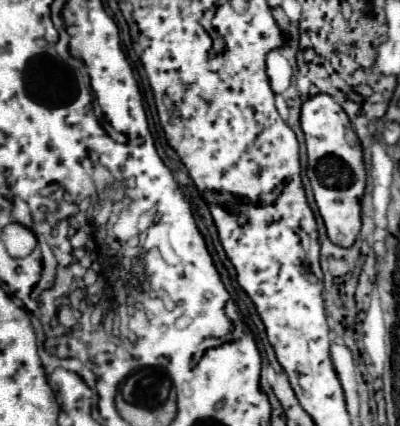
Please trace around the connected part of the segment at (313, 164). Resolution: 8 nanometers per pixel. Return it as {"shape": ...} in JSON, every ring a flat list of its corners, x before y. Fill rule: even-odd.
{"shape":[[318,93,302,103,300,125,306,135,308,169,314,199,324,219,328,239,338,247,350,247,360,233,360,197,366,183,366,167,356,133,350,127,348,115,326,93]]}

